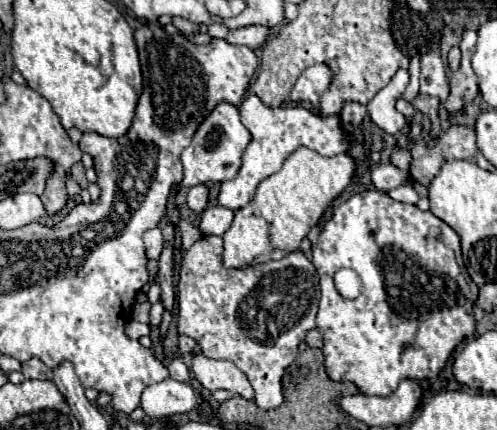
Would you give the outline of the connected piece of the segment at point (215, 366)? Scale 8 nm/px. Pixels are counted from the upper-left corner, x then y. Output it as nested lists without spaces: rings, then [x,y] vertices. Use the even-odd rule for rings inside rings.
[[[198,353],[192,359],[192,371],[200,385],[208,391],[228,389],[244,399],[254,399],[254,391],[246,375],[230,361],[216,361],[206,357],[204,353]]]

